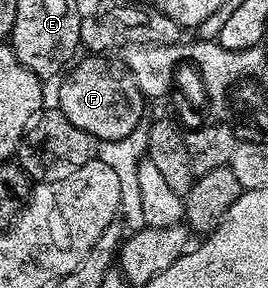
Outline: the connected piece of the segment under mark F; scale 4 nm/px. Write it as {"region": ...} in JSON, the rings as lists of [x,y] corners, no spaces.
{"region":[[[85,58],[89,59],[83,60],[81,64],[78,62],[60,80],[62,83],[57,91],[56,106],[69,118],[71,125],[79,125],[79,129],[91,133],[98,141],[119,141],[127,138],[140,125],[141,114],[147,106],[145,96],[128,74],[120,75],[119,72],[96,63],[93,60],[96,58]]]}

